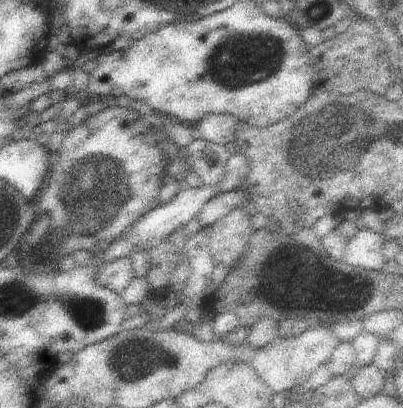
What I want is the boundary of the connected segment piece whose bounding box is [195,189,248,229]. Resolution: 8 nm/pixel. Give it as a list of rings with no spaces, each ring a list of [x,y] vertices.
[[[234,189],[233,191],[219,192],[212,196],[196,214],[196,219],[202,228],[211,227],[212,224],[223,218],[235,207],[239,207],[243,199],[248,198],[248,192]]]

